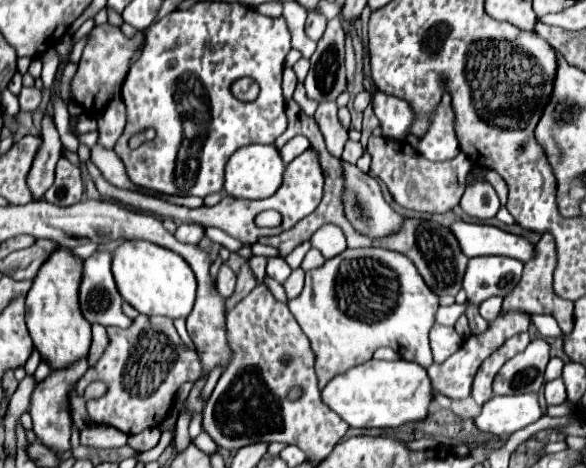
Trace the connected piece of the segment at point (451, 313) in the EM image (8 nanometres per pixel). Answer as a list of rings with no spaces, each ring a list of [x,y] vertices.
[[[450,305],[450,307],[440,307],[438,313],[436,313],[436,323],[442,323],[442,325],[454,325],[456,319],[464,313],[464,307],[462,305]]]

